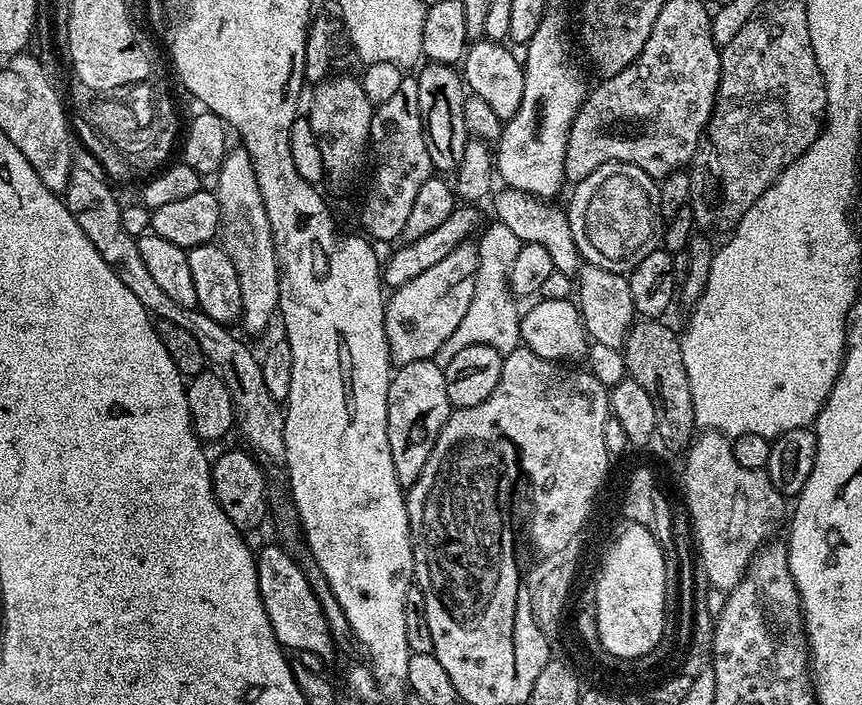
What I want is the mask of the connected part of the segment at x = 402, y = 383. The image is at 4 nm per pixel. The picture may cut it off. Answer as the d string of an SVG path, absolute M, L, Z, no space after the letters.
M435 359L415 360L401 364L393 371L388 387L388 409L386 410L386 434L390 438L390 458L394 458L394 474L400 487L407 490L418 482L442 426L453 411L450 398L446 398L446 378L441 365Z

